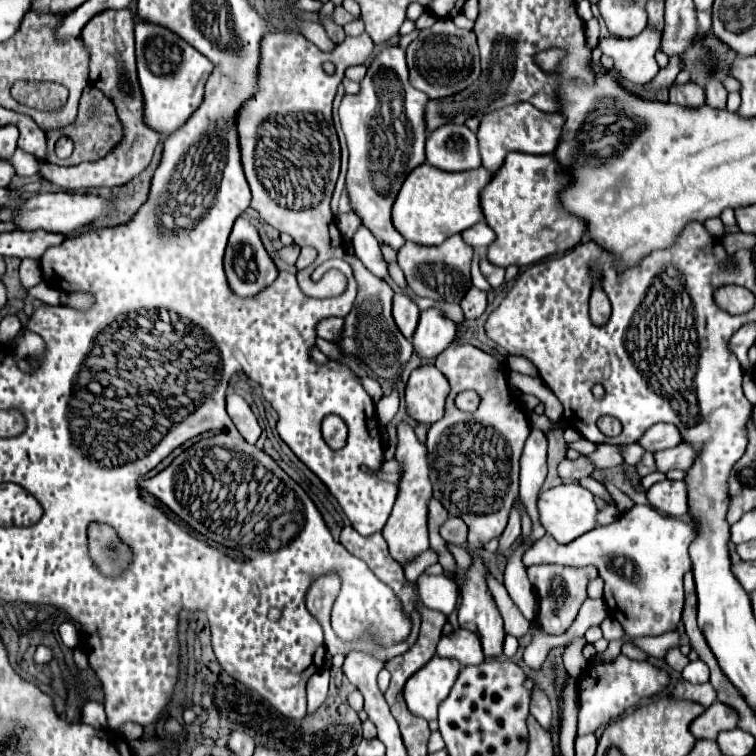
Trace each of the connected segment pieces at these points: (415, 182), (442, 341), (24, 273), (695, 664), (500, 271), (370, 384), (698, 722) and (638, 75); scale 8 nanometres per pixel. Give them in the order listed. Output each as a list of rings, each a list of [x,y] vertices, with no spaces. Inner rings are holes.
[[[427,163],[419,165],[407,175],[395,203],[393,203],[393,225],[399,233],[419,245],[441,245],[447,237],[465,231],[483,219],[479,205],[479,191],[489,183],[491,173],[483,167],[475,171],[447,173]]]
[[[427,309],[421,311],[421,319],[411,343],[421,359],[431,359],[451,345],[455,333],[457,327],[449,317],[445,317],[439,309]]]
[[[25,258],[19,267],[20,282],[25,289],[30,289],[43,279],[40,264],[35,259]]]
[[[697,659],[697,661],[691,661],[685,669],[683,669],[683,679],[693,683],[693,685],[699,685],[699,683],[707,683],[709,681],[709,667]]]
[[[485,257],[481,259],[481,273],[483,273],[483,277],[489,281],[489,285],[493,289],[497,289],[503,283],[503,279],[505,279],[505,269],[489,263]]]
[[[363,377],[361,381],[363,381],[365,391],[367,391],[374,402],[377,403],[377,401],[379,401],[383,396],[383,389],[381,389],[381,385],[379,385],[375,379],[371,379],[371,377]]]
[[[715,701],[703,715],[699,715],[691,725],[689,731],[695,739],[717,739],[721,731],[737,727],[737,713],[735,709]]]
[[[645,27],[635,39],[615,39],[607,37],[599,41],[603,53],[615,59],[615,71],[627,89],[637,89],[649,83],[659,65],[655,61],[655,51],[661,47],[661,33],[655,27]]]

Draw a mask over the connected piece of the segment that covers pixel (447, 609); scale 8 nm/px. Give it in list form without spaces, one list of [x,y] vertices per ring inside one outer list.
[[[423,573],[417,579],[417,585],[419,585],[419,595],[423,599],[423,605],[427,609],[435,609],[445,615],[449,615],[455,609],[459,587],[445,575],[425,575]]]

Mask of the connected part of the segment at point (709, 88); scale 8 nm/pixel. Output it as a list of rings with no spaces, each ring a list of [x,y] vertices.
[[[711,73],[707,75],[707,81],[705,81],[705,95],[707,95],[707,105],[711,105],[711,107],[725,107],[727,91],[721,85],[721,81],[715,79],[715,75],[711,75]]]

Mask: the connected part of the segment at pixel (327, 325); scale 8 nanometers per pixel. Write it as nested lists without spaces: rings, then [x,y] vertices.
[[[329,317],[329,319],[323,319],[319,325],[317,325],[317,335],[321,339],[327,339],[327,341],[337,341],[341,337],[341,331],[343,331],[343,319],[341,317]]]

